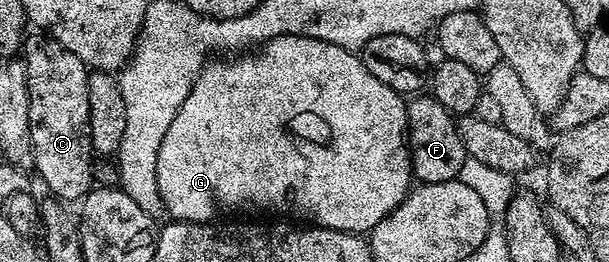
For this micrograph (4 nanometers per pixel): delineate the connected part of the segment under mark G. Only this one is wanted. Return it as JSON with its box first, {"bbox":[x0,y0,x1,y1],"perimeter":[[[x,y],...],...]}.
{"bbox":[158,34,414,235],"perimeter":[[[283,34],[263,43],[255,52],[236,56],[233,62],[212,60],[200,71],[190,96],[178,108],[174,124],[166,128],[158,148],[158,192],[162,192],[164,209],[178,222],[210,222],[219,219],[223,210],[269,210],[272,216],[287,216],[304,224],[341,230],[347,234],[367,235],[408,195],[414,182],[412,156],[408,148],[408,108],[394,88],[382,84],[360,58],[359,53],[301,34]]]}

